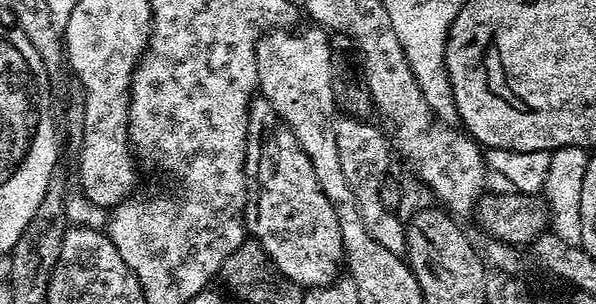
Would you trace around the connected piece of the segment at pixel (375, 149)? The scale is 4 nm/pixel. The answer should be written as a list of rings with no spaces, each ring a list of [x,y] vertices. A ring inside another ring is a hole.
[[[340,115],[334,125],[337,155],[341,157],[341,171],[345,173],[345,182],[349,182],[349,190],[353,190],[357,210],[361,210],[361,222],[365,222],[365,230],[369,230],[371,237],[389,250],[402,253],[407,243],[404,221],[381,202],[381,182],[388,179],[387,167],[391,164],[390,158],[387,157],[389,140],[384,129],[374,128],[374,123],[355,120],[352,116],[345,115]]]

